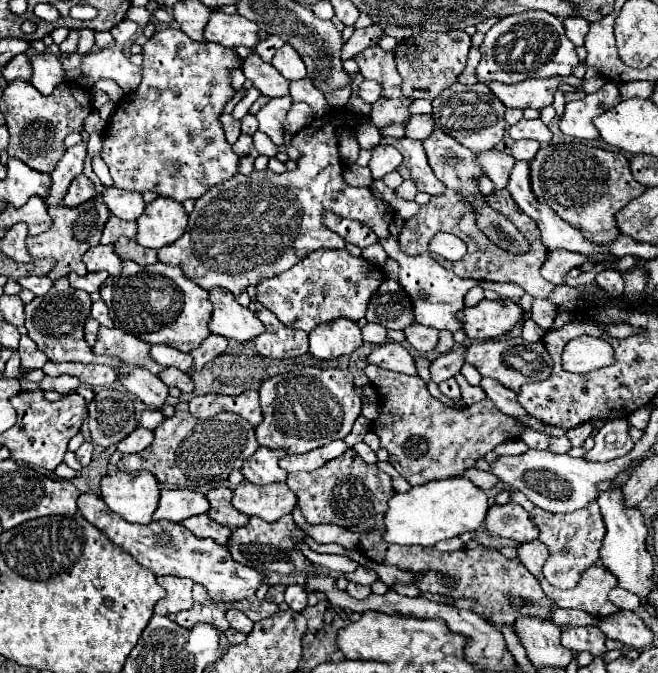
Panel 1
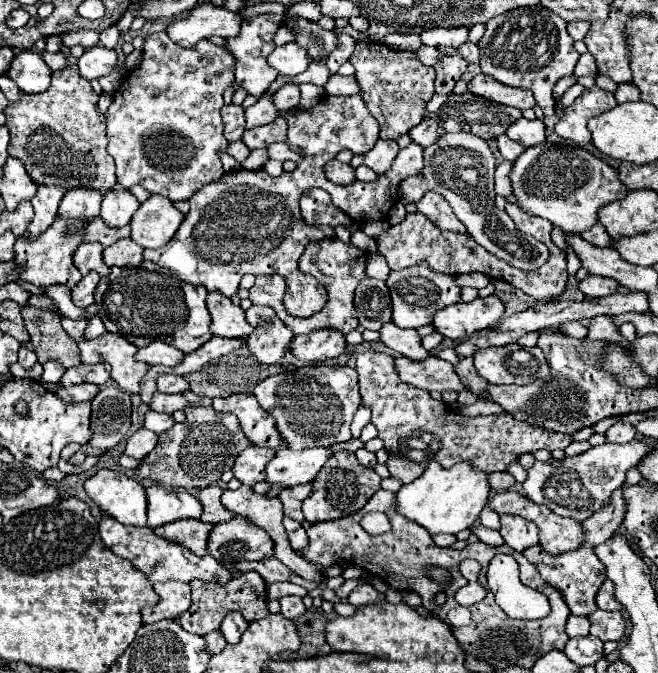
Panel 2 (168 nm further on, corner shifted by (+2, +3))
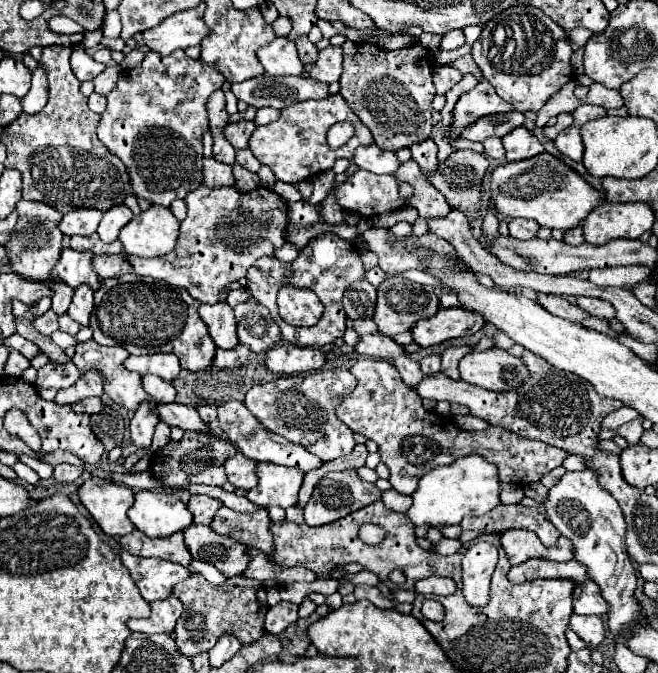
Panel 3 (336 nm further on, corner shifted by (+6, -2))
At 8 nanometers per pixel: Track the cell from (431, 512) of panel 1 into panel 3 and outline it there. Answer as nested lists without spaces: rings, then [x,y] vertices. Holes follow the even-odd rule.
[[[468,455],[456,459],[452,465],[428,471],[420,479],[420,485],[412,495],[412,505],[408,509],[410,521],[416,527],[428,525],[434,529],[442,529],[446,525],[460,525],[466,515],[484,515],[492,511],[500,503],[500,485],[496,471],[498,469],[492,463],[484,461],[480,455]]]

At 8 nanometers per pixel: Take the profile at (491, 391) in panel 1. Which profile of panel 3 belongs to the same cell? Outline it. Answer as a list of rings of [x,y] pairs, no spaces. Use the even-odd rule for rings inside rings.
[[[454,347],[454,349],[446,349],[442,353],[442,373],[446,373],[450,379],[460,379],[458,373],[458,361],[470,353],[470,347]]]

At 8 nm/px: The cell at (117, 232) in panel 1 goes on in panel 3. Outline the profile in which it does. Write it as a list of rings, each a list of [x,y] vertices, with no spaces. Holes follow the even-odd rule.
[[[96,233],[90,237],[70,237],[70,247],[76,251],[92,251],[94,255],[108,255],[108,253],[122,253],[122,243],[104,243]]]

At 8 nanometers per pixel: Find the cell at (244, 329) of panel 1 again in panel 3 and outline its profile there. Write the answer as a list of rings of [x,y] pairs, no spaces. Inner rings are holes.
[[[226,303],[218,305],[200,305],[198,313],[202,321],[206,323],[210,337],[214,339],[216,347],[222,349],[232,349],[238,345],[238,335],[236,335],[236,319],[234,311]]]

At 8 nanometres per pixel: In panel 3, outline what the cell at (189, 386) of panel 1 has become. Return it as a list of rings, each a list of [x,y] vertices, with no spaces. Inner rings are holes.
[[[144,375],[142,387],[156,403],[172,403],[176,397],[174,385],[168,381],[162,381],[160,377],[154,377],[154,375]]]

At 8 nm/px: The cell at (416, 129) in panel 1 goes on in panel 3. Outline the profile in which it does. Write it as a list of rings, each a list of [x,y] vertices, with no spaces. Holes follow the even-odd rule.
[[[426,139],[426,141],[420,141],[418,145],[412,145],[410,151],[412,151],[412,159],[420,165],[420,169],[424,173],[430,173],[436,169],[436,165],[438,165],[436,143],[432,139]]]

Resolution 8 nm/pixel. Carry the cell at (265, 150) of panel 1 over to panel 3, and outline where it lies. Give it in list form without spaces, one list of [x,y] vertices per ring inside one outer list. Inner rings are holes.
[[[234,163],[234,177],[236,177],[236,187],[240,191],[252,191],[260,187],[260,177],[258,173],[250,173],[248,169],[242,169],[242,165]]]

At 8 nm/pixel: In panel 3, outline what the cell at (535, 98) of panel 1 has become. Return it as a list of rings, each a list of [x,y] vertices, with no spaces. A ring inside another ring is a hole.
[[[482,77],[474,89],[470,89],[468,93],[464,93],[458,99],[458,103],[454,107],[454,123],[452,123],[450,137],[452,139],[460,137],[460,129],[464,129],[466,125],[474,123],[476,119],[480,119],[484,115],[506,113],[512,109],[514,107],[508,101],[502,101],[498,97],[498,93],[494,93],[494,87],[490,85],[490,81],[486,81]]]

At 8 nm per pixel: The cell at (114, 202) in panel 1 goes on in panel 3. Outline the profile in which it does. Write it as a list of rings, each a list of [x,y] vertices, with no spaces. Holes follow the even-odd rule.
[[[114,205],[110,207],[102,221],[100,221],[100,227],[98,227],[98,235],[104,243],[112,243],[118,239],[118,233],[120,229],[134,217],[134,213],[126,207],[126,205]]]

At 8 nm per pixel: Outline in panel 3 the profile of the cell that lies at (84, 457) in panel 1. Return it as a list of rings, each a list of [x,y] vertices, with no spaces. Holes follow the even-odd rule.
[[[62,463],[62,465],[56,465],[54,467],[54,479],[58,483],[72,483],[76,481],[80,475],[82,475],[82,467],[76,467],[76,465],[68,465],[68,463]]]

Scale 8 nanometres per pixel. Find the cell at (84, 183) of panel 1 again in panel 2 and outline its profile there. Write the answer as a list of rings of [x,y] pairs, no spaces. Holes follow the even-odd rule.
[[[70,190],[62,198],[58,214],[62,218],[80,218],[80,220],[92,220],[100,216],[100,202],[102,194],[100,192],[88,192],[88,190]]]

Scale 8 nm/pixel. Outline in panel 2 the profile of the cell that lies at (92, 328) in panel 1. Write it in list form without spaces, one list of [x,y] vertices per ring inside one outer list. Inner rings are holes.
[[[62,316],[62,328],[66,330],[66,334],[68,336],[72,336],[76,342],[82,338],[82,332],[84,332],[84,328],[86,328],[86,320],[84,318],[78,318],[78,320],[72,320],[72,318],[66,318],[66,316]]]

